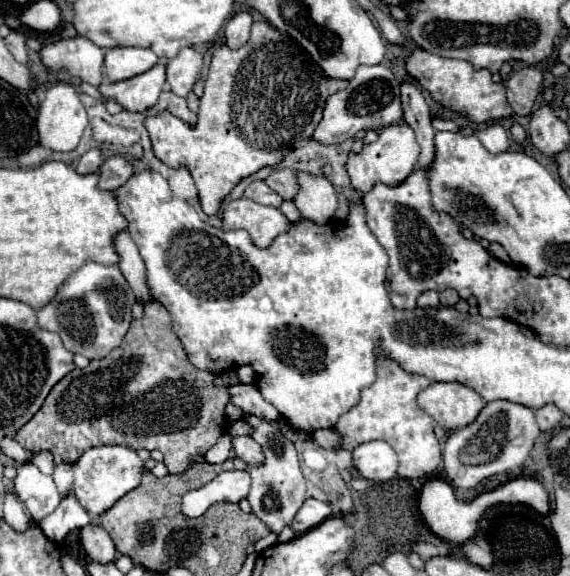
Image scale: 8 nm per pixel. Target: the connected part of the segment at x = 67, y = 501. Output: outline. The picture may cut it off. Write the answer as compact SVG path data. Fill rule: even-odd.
M68 495L62 499L62 503L56 507L56 511L40 521L42 531L48 539L60 543L68 533L80 531L92 523L90 513L76 501L74 495Z

